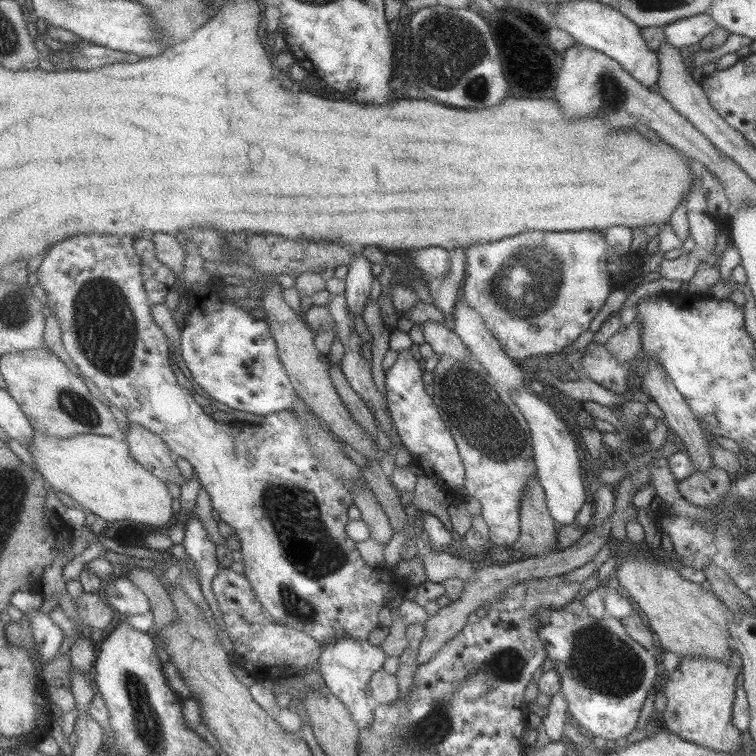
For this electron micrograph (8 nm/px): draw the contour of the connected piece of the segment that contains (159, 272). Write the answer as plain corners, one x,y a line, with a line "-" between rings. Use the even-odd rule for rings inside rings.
138,236
133,242
133,249
141,257
141,283
146,298
152,306
159,306
165,301
169,287
175,286
175,275
155,258
155,244
150,239

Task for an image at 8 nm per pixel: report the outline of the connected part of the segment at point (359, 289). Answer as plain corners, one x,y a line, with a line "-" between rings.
355,251
353,259
349,261
343,295
345,295
352,319
356,315
361,316
365,301
369,296
369,288
374,280
373,275
371,275
371,263
359,251

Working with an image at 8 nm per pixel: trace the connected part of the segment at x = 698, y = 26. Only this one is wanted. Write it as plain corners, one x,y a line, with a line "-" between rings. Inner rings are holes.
699,13
693,16
683,17
666,24
664,28
665,40
674,47
686,46
695,48
705,35
717,29
719,24
709,14

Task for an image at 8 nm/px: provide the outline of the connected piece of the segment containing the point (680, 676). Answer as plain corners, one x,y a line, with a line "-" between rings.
733,648
727,665
712,659
681,659
677,668
667,674
663,688
666,708
659,719
663,729
715,752
737,752
741,748
740,731
731,723
731,715
735,681
740,670
742,663

